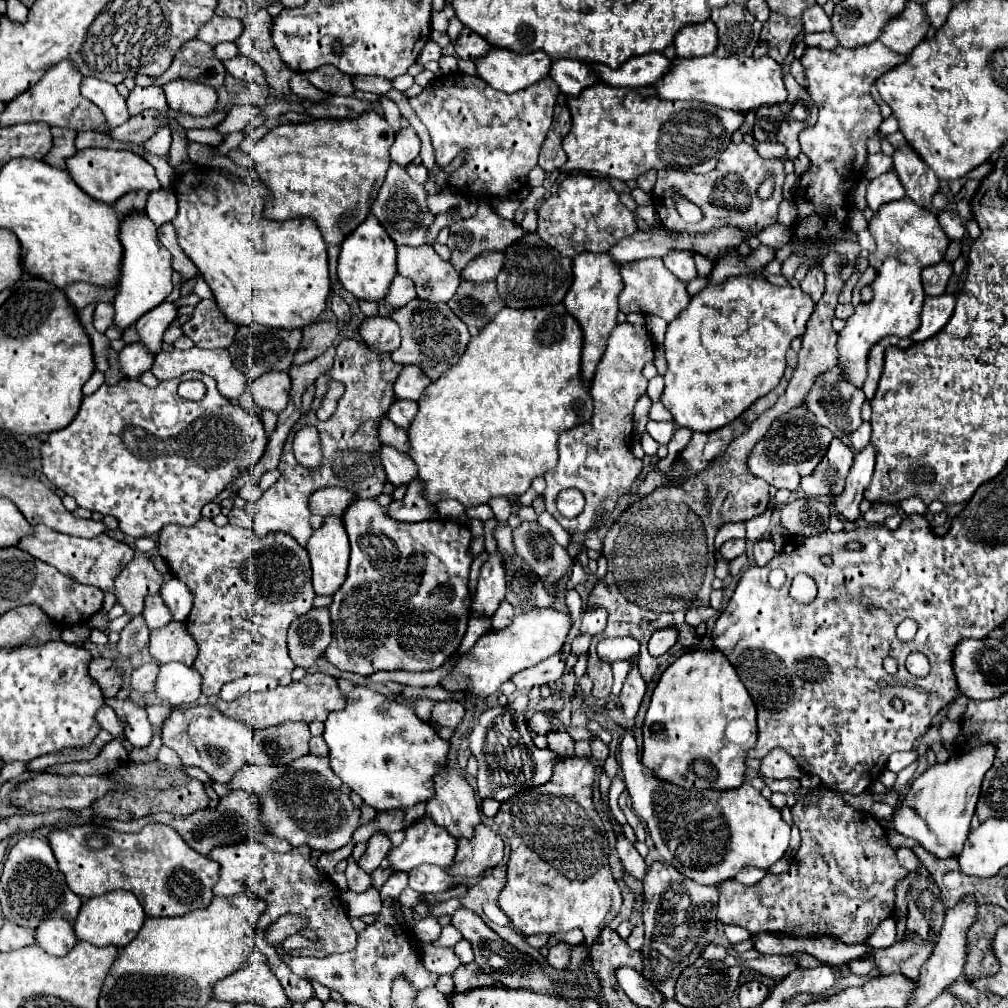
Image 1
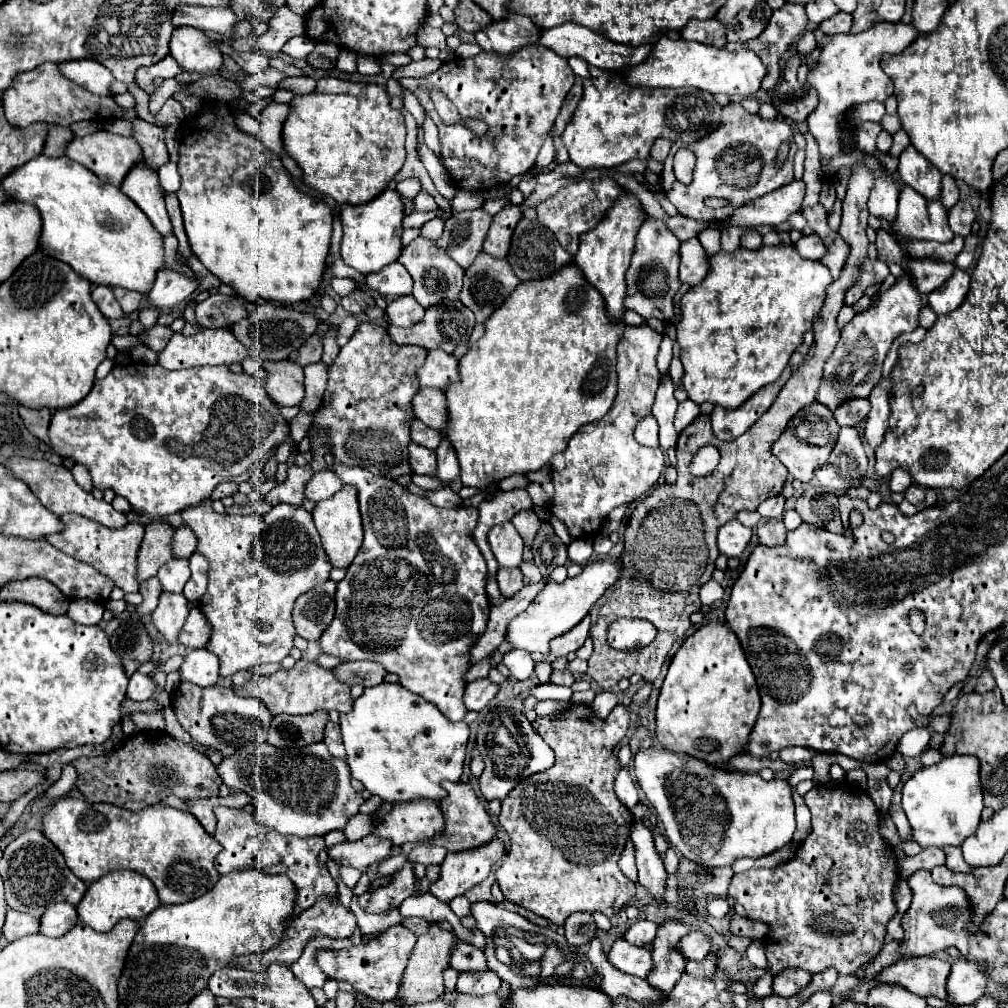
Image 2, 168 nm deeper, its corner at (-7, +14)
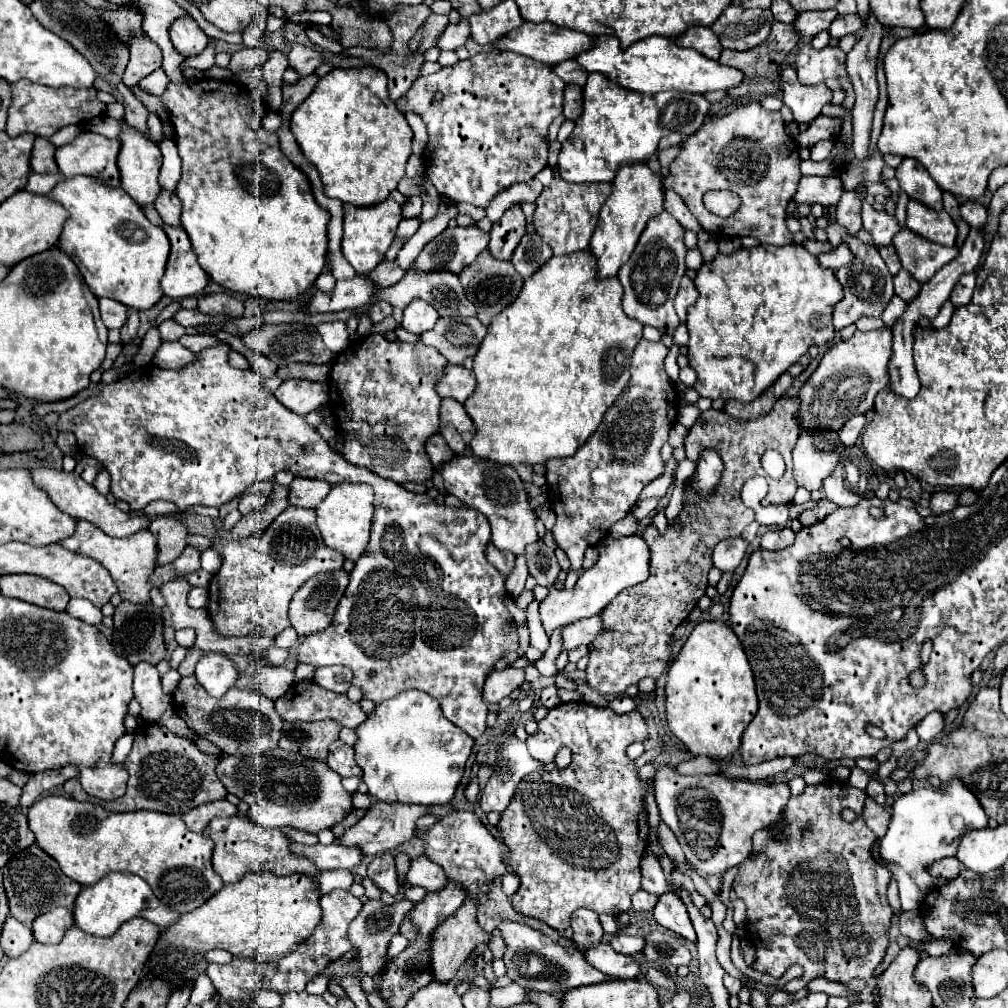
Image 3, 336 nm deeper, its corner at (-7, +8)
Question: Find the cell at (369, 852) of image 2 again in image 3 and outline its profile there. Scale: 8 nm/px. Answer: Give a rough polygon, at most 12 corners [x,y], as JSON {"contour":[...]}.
{"contour":[[341,844],[305,846],[293,856],[307,856],[319,870],[351,870],[363,858]]}

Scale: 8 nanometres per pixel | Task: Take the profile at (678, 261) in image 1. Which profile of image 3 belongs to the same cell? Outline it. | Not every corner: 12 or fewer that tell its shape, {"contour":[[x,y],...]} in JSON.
{"contour":[[683,276],[675,296],[675,310],[681,322],[687,308],[695,304],[697,292],[693,280]]}

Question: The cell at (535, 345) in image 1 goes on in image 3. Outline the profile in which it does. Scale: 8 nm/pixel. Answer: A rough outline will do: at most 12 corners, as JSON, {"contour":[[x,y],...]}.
{"contour":[[589,250],[491,322],[475,456],[573,456],[631,378],[643,324]]}

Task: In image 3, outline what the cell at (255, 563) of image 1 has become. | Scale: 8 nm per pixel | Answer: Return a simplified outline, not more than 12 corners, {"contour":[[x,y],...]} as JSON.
{"contour":[[289,506],[263,536],[213,542],[223,566],[207,612],[251,636],[255,660],[291,626],[297,588],[343,554],[313,508]]}

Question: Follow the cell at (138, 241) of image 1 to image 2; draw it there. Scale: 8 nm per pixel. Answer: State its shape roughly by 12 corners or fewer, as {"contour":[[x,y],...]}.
{"contour":[[135,166],[121,190],[161,238],[173,232],[157,174]]}

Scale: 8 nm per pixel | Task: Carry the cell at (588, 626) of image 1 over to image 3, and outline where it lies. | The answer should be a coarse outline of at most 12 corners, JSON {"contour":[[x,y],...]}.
{"contour":[[601,614],[563,630],[563,648],[589,646],[603,632]]}

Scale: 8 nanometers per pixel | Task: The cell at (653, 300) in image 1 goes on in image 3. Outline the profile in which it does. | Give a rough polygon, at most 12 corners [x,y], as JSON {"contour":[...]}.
{"contour":[[651,218],[621,266],[629,318],[673,334],[683,226]]}

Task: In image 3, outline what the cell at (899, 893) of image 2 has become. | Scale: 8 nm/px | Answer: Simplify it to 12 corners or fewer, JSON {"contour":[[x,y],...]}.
{"contour":[[959,780],[899,796],[877,840],[901,910],[935,888],[927,866],[955,856],[989,818]]}

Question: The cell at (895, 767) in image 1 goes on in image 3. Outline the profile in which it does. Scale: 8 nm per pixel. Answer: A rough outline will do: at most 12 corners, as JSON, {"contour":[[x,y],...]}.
{"contour":[[931,712],[917,724],[923,742],[935,740],[945,730],[945,716]]}

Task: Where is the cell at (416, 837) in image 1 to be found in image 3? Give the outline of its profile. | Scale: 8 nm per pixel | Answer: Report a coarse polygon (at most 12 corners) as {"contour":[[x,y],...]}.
{"contour":[[375,804],[337,838],[377,856],[407,842],[419,804]]}

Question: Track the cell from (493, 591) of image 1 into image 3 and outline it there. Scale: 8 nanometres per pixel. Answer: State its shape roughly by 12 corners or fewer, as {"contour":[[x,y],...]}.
{"contour":[[461,454],[441,472],[449,494],[487,516],[515,556],[537,514],[513,466]]}

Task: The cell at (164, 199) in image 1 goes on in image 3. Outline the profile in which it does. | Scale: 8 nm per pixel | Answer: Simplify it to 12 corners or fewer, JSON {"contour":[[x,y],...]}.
{"contour":[[173,140],[159,144],[161,188],[173,192],[181,178],[181,160]]}

